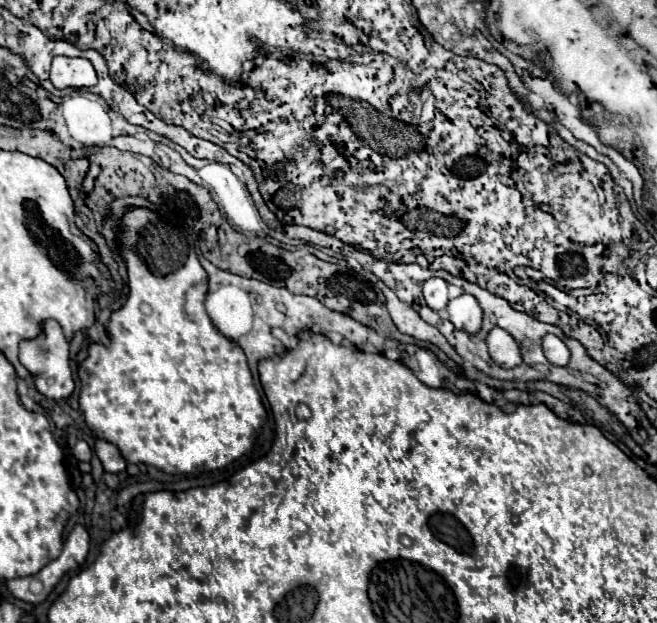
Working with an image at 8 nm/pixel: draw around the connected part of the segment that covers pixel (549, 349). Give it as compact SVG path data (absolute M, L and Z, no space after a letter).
M553 334L543 338L543 354L553 366L565 366L569 362L569 348Z

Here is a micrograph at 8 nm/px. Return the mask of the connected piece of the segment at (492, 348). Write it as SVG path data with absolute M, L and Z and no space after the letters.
M493 328L489 332L489 336L487 336L487 348L489 348L489 356L501 368L515 368L515 366L519 366L523 362L517 342L503 328Z

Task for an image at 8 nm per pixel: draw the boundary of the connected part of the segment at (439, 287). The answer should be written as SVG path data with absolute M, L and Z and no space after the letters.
M431 278L423 284L423 296L425 296L425 302L431 310L445 310L447 308L447 282L441 280L441 278Z

